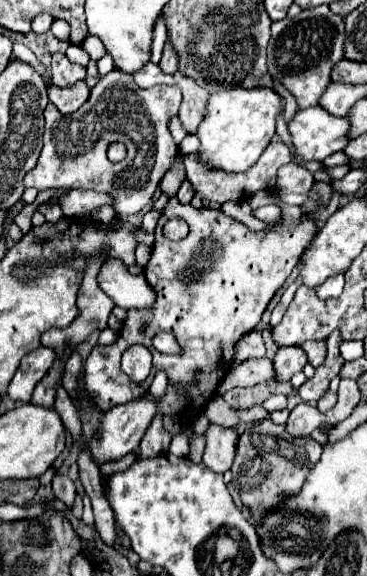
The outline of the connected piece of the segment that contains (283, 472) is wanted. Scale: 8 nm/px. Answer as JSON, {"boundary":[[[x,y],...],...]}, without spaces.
{"boundary":[[[262,419],[240,435],[238,455],[232,465],[232,485],[240,493],[242,501],[250,507],[252,521],[260,519],[264,511],[270,511],[284,495],[300,491],[310,467],[320,459],[322,445],[312,437],[292,437],[284,425],[276,425],[272,419]]]}

